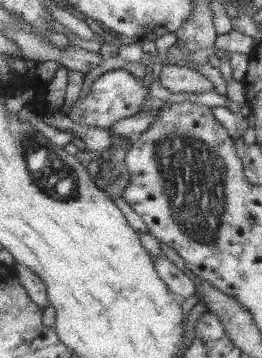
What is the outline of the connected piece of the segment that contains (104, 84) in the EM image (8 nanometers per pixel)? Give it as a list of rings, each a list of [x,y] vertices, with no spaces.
[[[121,68],[108,71],[93,83],[88,95],[81,96],[76,104],[70,106],[71,112],[68,116],[78,124],[110,130],[117,122],[136,116],[142,110],[149,94],[148,87],[144,86],[142,79],[136,78],[134,74]]]

